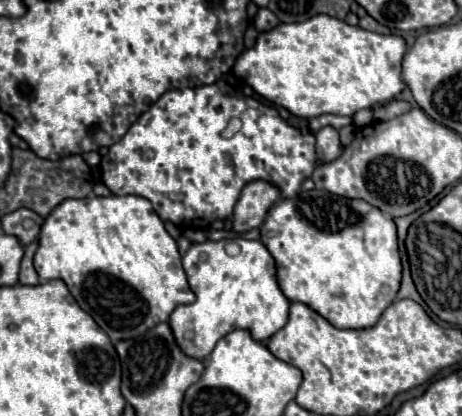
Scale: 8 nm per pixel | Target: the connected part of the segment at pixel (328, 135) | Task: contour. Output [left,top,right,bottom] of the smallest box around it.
[316,125,342,161]

